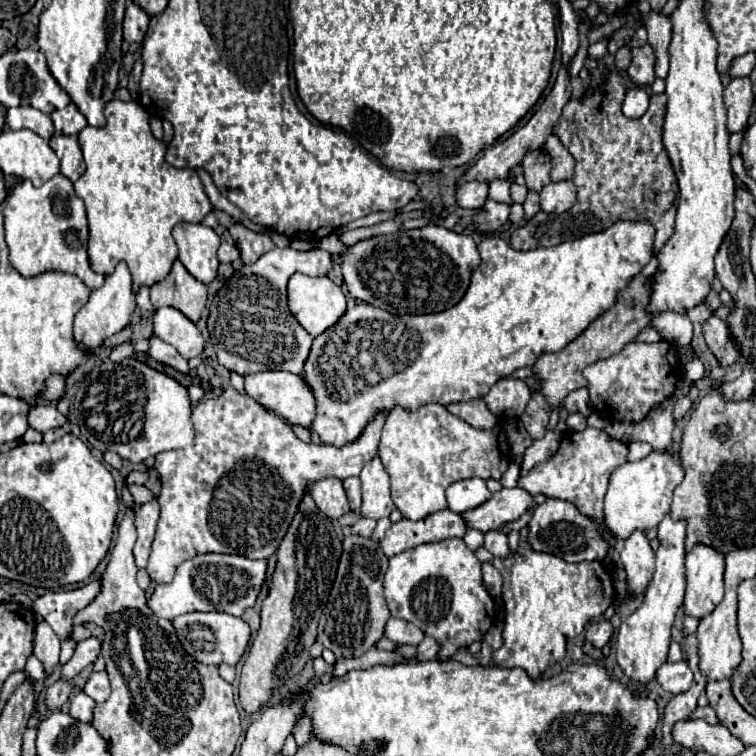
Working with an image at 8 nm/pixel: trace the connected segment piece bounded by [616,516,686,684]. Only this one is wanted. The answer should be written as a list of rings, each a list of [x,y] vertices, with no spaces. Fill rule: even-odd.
[[[666,516],[658,524],[658,540],[660,540],[660,548],[656,552],[656,570],[654,570],[654,576],[646,590],[644,602],[632,616],[628,616],[628,620],[622,622],[620,632],[618,632],[618,650],[616,650],[618,666],[630,680],[638,680],[640,684],[650,682],[654,678],[656,670],[666,662],[674,616],[684,600],[686,520],[672,520],[670,516]]]

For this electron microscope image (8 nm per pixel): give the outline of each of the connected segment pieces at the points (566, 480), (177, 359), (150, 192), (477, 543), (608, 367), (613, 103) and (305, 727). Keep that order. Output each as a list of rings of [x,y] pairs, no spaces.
[[[588,426],[582,432],[564,434],[558,452],[544,464],[534,466],[528,474],[518,478],[518,486],[532,496],[544,494],[546,498],[560,498],[576,504],[576,508],[588,518],[602,520],[604,508],[602,500],[606,494],[608,478],[614,468],[622,466],[628,458],[628,444],[608,436],[604,430]]]
[[[156,336],[150,338],[150,352],[148,352],[148,354],[150,354],[156,362],[162,362],[162,364],[166,364],[166,366],[172,366],[174,370],[178,370],[178,372],[182,372],[182,374],[188,374],[188,372],[190,372],[188,362],[176,352],[176,348],[170,346],[170,344],[166,344],[166,342],[162,342],[162,340],[156,338]]]
[[[114,98],[106,104],[104,116],[104,128],[86,126],[78,134],[86,172],[74,182],[74,190],[86,204],[90,226],[88,260],[92,270],[110,276],[116,262],[126,262],[136,294],[142,286],[164,280],[172,270],[178,258],[172,228],[180,222],[202,222],[212,212],[212,204],[196,170],[180,170],[164,160],[166,144],[152,136],[148,114],[140,104]]]
[[[468,530],[462,540],[466,542],[466,546],[468,546],[472,552],[476,552],[476,550],[484,544],[484,534],[478,532],[478,530]]]
[[[630,342],[622,352],[598,360],[584,370],[592,410],[608,420],[642,420],[654,406],[670,398],[678,382],[678,358],[668,342]]]
[[[608,72],[606,82],[594,88],[590,94],[582,98],[572,98],[564,110],[560,120],[554,126],[554,136],[560,138],[564,148],[574,156],[576,168],[574,168],[574,186],[578,186],[578,202],[566,212],[556,218],[548,218],[540,214],[540,220],[532,218],[526,220],[524,226],[516,228],[512,234],[512,248],[516,250],[536,250],[540,246],[556,246],[568,240],[576,240],[582,236],[588,236],[592,232],[602,232],[604,228],[610,228],[614,222],[620,220],[632,220],[632,222],[650,222],[656,230],[652,254],[660,252],[660,248],[670,240],[674,232],[674,220],[676,220],[676,208],[678,208],[678,182],[674,168],[668,160],[666,148],[662,144],[662,124],[666,114],[666,96],[654,94],[650,98],[648,112],[638,118],[626,118],[620,110],[622,100],[626,92],[626,80],[618,72]]]
[[[300,720],[300,722],[294,726],[294,732],[292,732],[294,738],[296,738],[296,744],[298,744],[298,746],[306,744],[310,732],[312,732],[312,724],[308,724],[308,720]]]

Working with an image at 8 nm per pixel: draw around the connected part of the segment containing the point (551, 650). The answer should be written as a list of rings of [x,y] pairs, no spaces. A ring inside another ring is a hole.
[[[528,528],[520,530],[520,546],[508,558],[502,558],[502,598],[506,622],[502,630],[504,644],[494,652],[494,664],[502,668],[524,668],[538,678],[548,664],[564,658],[568,636],[578,636],[588,622],[604,614],[604,578],[608,576],[600,562],[568,564],[552,554],[536,552],[528,544]]]

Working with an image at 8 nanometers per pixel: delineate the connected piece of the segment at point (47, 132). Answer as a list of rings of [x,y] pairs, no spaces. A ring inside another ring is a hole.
[[[20,106],[20,108],[10,108],[8,116],[6,116],[6,124],[12,130],[22,130],[28,128],[32,132],[36,132],[38,136],[42,136],[44,140],[50,140],[54,134],[54,124],[52,118],[32,106]]]

